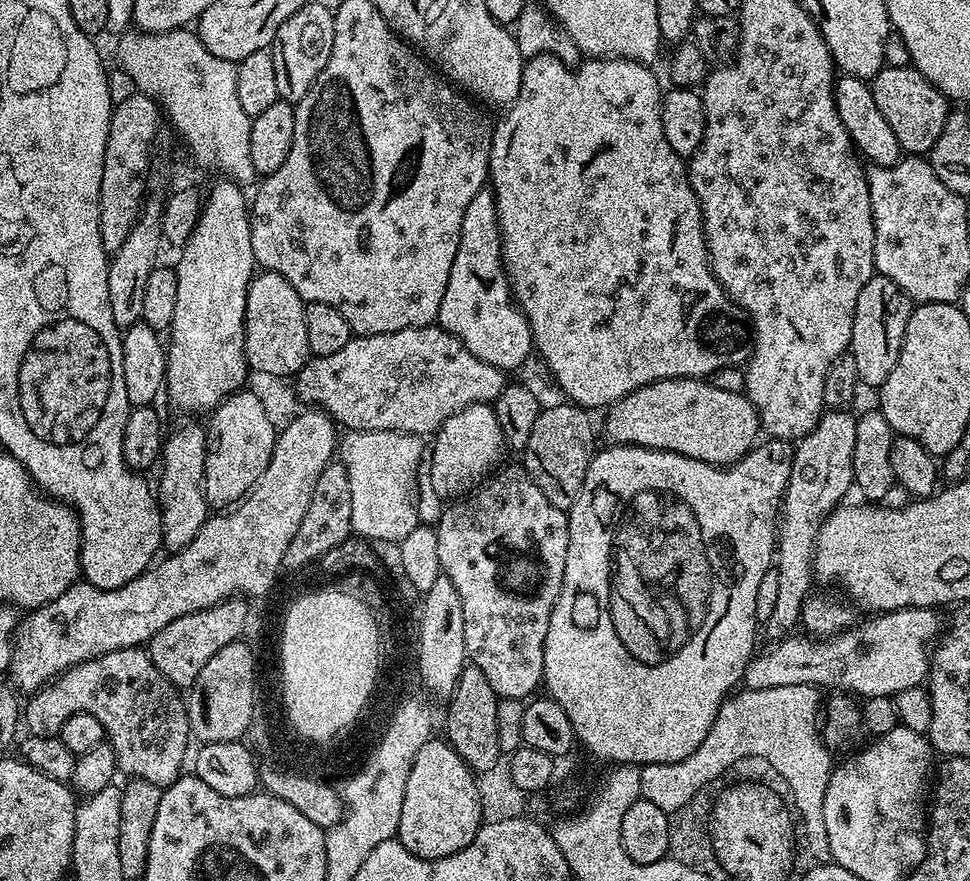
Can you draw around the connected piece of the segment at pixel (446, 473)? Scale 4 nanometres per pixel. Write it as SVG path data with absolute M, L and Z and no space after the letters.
M471 404L446 418L443 426L434 433L435 440L436 449L430 457L430 479L434 481L434 491L445 502L471 493L501 463L500 455L506 452L502 426L498 426L492 404Z

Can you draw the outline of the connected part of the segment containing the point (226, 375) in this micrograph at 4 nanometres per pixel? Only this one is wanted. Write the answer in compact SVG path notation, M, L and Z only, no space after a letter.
M227 178L217 179L217 184L209 190L208 196L203 197L200 217L196 223L196 229L190 234L190 238L184 244L184 247L179 249L178 256L180 261L174 264L176 269L176 277L178 278L178 299L174 306L174 318L172 319L172 327L166 336L166 351L168 353L168 369L164 375L166 385L166 397L180 412L188 412L184 414L196 414L192 412L204 412L203 414L211 413L219 406L227 396L233 396L234 393L241 391L245 387L244 379L250 375L250 367L247 362L246 350L244 349L244 319L246 318L246 302L247 290L251 286L254 273L257 271L258 265L254 258L254 246L250 246L250 204L244 200L245 189L241 185Z

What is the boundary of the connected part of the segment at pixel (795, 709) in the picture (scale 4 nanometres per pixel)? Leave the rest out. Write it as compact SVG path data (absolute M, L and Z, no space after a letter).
M810 684L774 686L770 690L754 690L753 692L740 690L729 695L714 718L714 726L710 726L710 734L702 738L702 746L698 746L698 750L694 750L690 758L682 758L682 762L673 764L645 764L640 768L640 799L654 802L658 810L669 814L674 813L682 806L686 806L686 802L690 802L690 798L700 788L709 787L713 783L711 780L718 779L735 760L742 759L744 752L757 752L766 763L772 764L773 770L784 779L795 815L799 819L800 816L804 819L802 840L808 843L810 851L816 852L817 861L831 861L830 838L826 838L826 818L822 812L822 806L826 803L826 788L830 782L834 759L832 760L833 753L818 731L818 717L822 712L820 696L822 696L821 689Z

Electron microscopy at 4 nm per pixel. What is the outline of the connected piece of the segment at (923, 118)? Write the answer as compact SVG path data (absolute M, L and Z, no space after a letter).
M889 63L870 81L870 87L874 90L874 102L878 105L878 111L893 128L901 149L908 154L927 154L938 142L944 125L943 115L938 115L940 95L937 87L917 68L904 64Z

